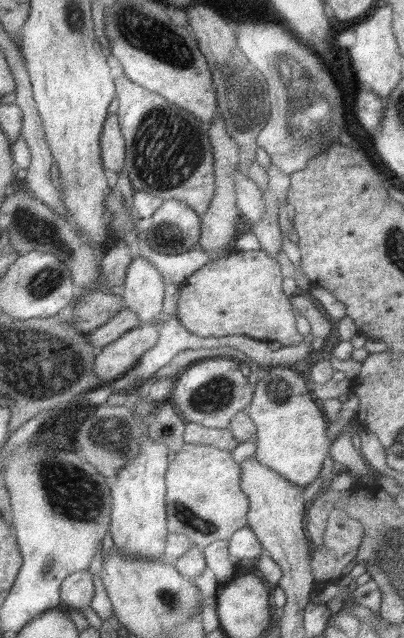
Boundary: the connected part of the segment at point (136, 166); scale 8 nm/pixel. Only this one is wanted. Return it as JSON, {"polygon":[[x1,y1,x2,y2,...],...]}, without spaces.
{"polygon":[[127,77,115,79,117,87,117,101,119,111,117,121,121,127,121,135,125,139,125,173,127,181,131,183,133,191,149,193,161,201,181,201,187,207,191,207,197,217,207,213,209,203,215,195,215,177,213,177,213,145,209,141,209,123,203,123,195,115,187,113,185,109,169,103,165,97,159,97,157,93,151,93,147,89,141,89]]}

